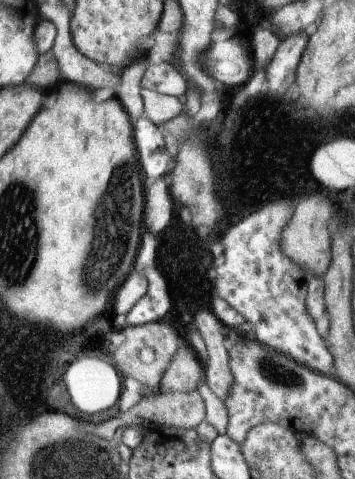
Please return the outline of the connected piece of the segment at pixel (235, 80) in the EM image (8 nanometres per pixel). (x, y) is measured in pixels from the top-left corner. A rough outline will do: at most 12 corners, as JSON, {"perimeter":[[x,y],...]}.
{"perimeter":[[238,38],[212,44],[203,60],[210,76],[243,86],[252,56]]}

